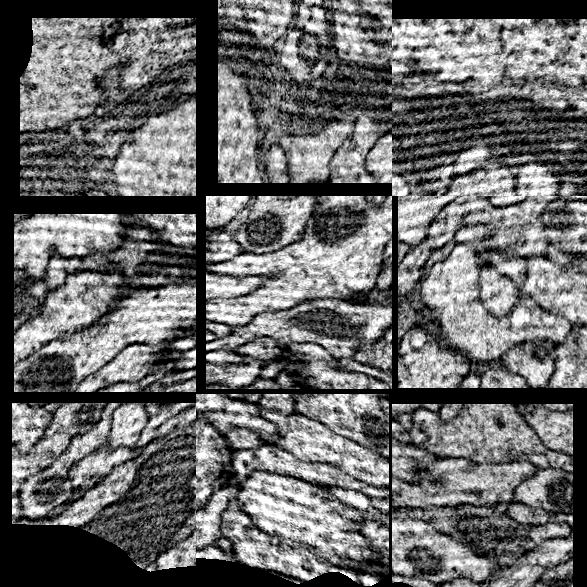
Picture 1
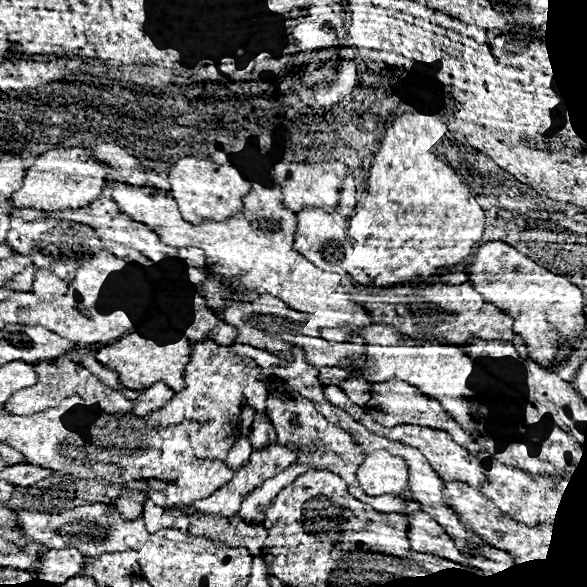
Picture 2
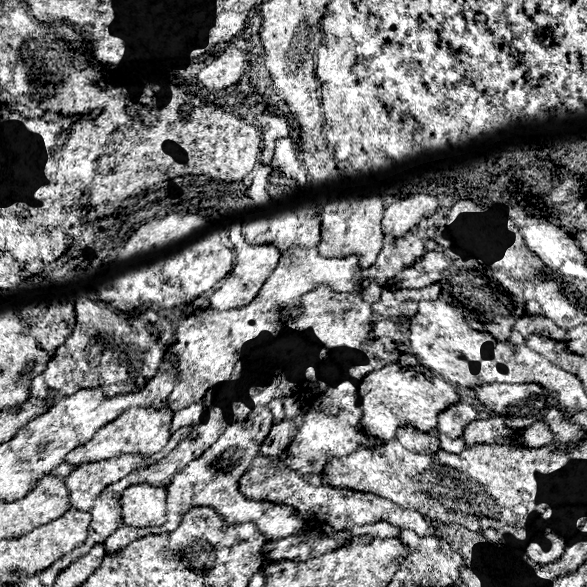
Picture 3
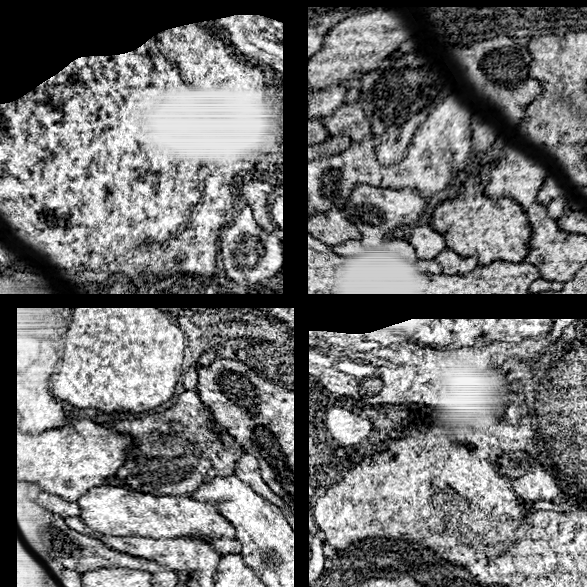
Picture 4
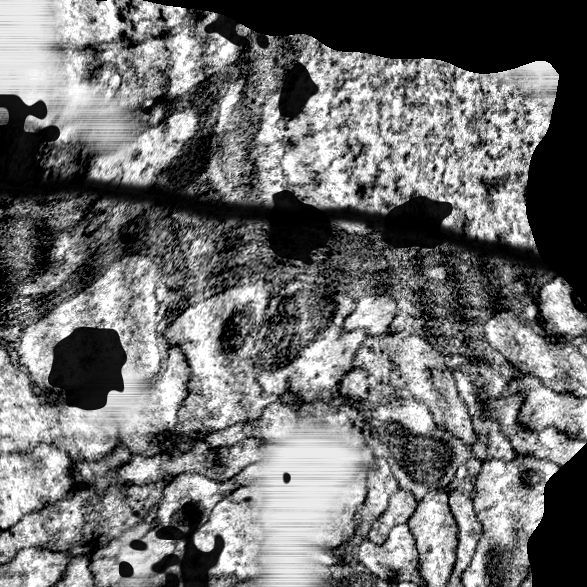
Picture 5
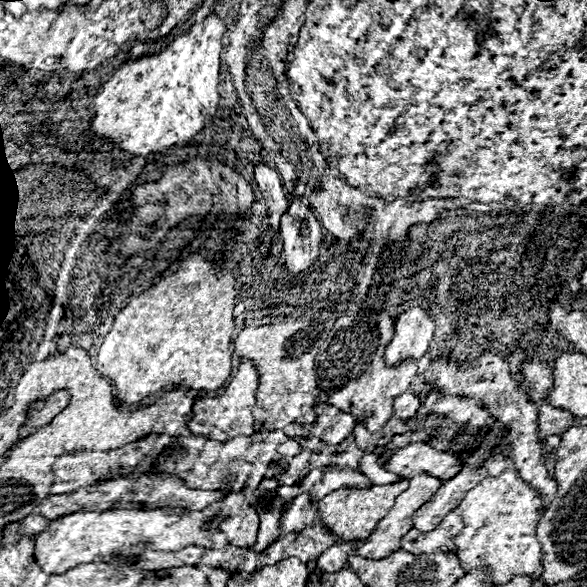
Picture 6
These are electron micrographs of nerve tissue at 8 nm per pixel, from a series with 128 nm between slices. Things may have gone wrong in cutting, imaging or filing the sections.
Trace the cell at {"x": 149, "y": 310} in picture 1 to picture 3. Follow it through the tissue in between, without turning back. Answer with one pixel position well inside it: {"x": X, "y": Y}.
{"x": 10, "y": 470}

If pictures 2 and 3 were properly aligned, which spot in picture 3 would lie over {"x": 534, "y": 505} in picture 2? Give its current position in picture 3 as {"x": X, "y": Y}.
{"x": 6, "y": 511}

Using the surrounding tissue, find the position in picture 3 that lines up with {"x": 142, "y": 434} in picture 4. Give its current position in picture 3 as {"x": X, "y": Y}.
{"x": 137, "y": 344}

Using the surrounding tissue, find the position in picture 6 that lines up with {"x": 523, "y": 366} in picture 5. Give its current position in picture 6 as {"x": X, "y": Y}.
{"x": 573, "y": 332}

